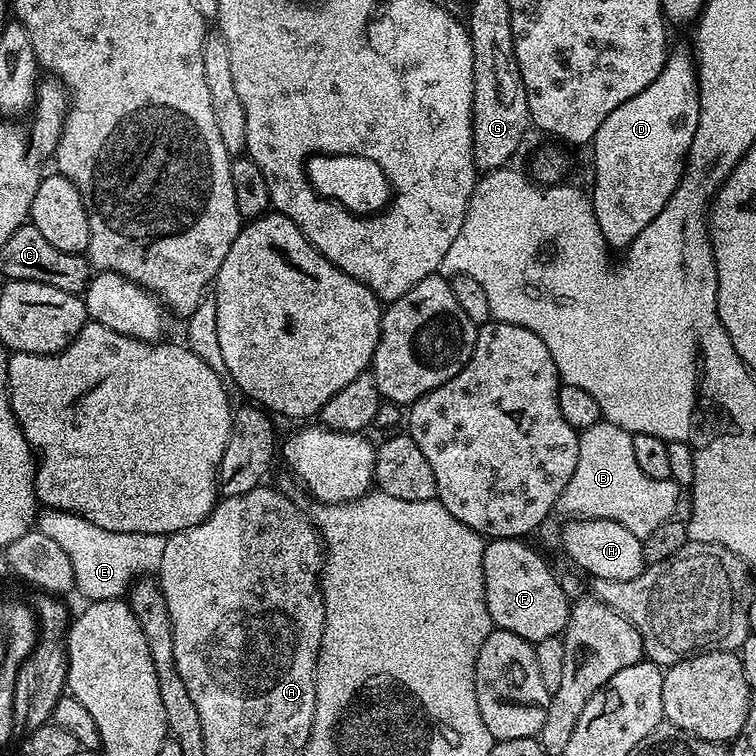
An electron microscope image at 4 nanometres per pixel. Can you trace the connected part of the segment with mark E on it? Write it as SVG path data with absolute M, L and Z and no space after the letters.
M44 508L34 521L35 527L46 538L58 542L70 558L76 579L75 591L85 596L85 601L119 600L132 587L137 578L148 578L159 573L162 557L166 551L168 536L165 534L142 534L141 532L115 532L102 530L94 522L86 522L73 512Z

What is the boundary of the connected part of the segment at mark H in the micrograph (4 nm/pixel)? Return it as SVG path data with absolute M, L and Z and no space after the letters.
M572 518L567 521L568 524L564 528L564 536L562 532L562 544L564 540L564 548L568 551L568 556L581 568L584 572L589 572L589 577L597 580L613 580L614 582L630 582L630 578L638 578L638 574L642 574L645 570L644 562L644 542L641 537L630 534L630 530L626 530L626 526L622 526L618 522L610 522L609 520L581 520Z

